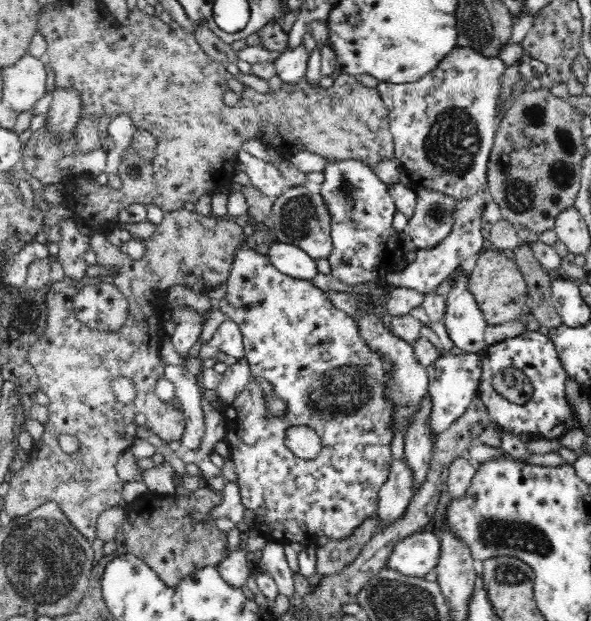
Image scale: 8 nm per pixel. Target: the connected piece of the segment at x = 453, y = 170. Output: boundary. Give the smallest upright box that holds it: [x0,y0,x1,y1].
[377,48,507,292]

